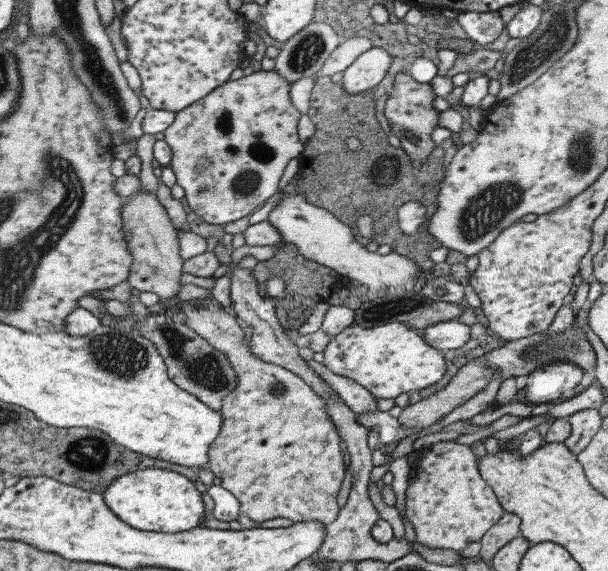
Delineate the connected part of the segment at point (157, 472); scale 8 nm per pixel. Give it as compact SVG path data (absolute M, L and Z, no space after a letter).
M143 469L131 475L121 475L117 481L105 486L105 493L101 497L105 507L117 519L140 531L185 532L197 528L205 514L200 493L194 483L168 469Z

